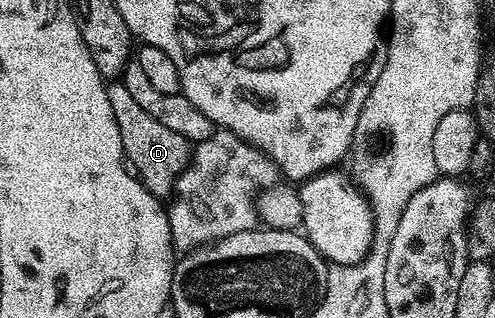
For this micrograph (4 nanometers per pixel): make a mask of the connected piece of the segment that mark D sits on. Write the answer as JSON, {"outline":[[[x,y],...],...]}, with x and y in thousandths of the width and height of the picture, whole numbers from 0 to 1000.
{"outline":[[[248,258],[220,261],[218,305],[222,346],[230,346],[230,384],[238,384],[238,409],[246,421],[251,487],[265,538],[313,616],[345,619],[356,588],[356,563],[384,500],[384,447],[368,434],[368,421],[352,421],[352,409],[327,396],[327,384],[303,371],[303,358],[295,358],[295,346],[287,346],[287,333],[271,321],[271,305],[255,286]]]}

